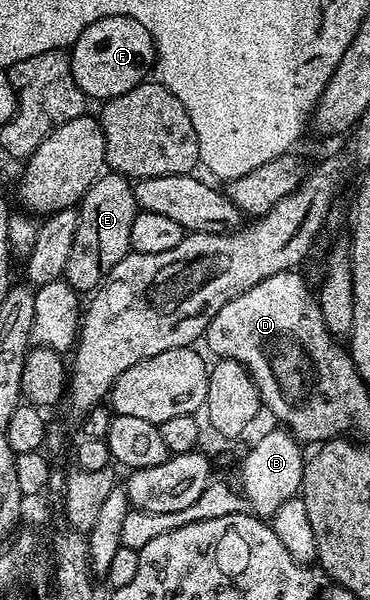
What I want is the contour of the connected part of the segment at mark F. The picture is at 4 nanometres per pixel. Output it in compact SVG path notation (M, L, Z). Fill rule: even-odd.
M101 16L99 22L91 22L79 34L69 52L71 74L90 101L104 102L119 94L127 94L135 86L146 83L145 76L154 71L157 47L151 34L130 16Z

